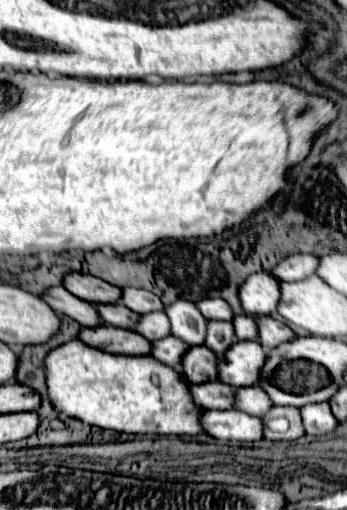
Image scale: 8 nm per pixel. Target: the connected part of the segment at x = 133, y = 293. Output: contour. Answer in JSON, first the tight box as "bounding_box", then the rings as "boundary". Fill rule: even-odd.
{"bounding_box":[119,288,165,314],"boundary":[[[125,288],[119,302],[125,304],[127,308],[131,308],[133,312],[139,312],[139,314],[165,310],[159,296],[155,296],[153,292],[147,292],[147,290],[139,290],[139,288]]]}

